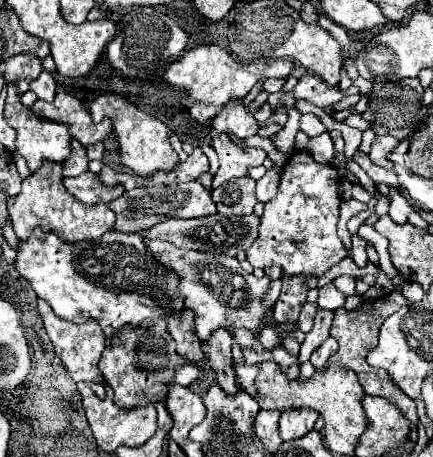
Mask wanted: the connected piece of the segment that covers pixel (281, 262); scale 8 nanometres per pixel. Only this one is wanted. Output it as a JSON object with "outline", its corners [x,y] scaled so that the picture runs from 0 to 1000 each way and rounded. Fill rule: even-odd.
{"outline":[[[681,330],[654,365],[640,431],[612,444],[603,470],[598,519],[570,545],[570,571],[584,584],[649,584],[654,632],[635,663],[630,698],[640,707],[686,702],[709,659],[709,611],[741,606],[755,589],[804,560],[804,549],[781,521],[783,422],[778,370],[769,361],[732,357],[718,335]],[[663,611],[663,615],[658,615]],[[677,619],[677,624],[672,624]]]}

